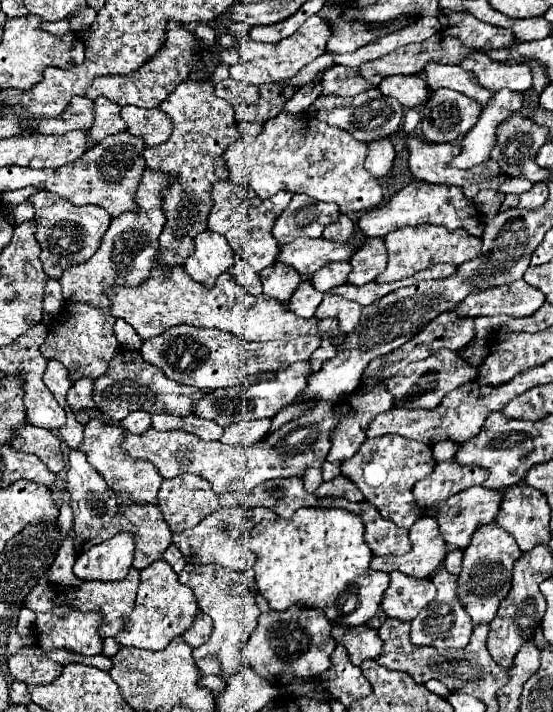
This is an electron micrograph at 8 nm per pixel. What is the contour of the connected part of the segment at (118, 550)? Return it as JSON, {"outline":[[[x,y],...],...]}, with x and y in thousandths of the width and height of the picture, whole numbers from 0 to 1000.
{"outline":[[[231,746],[192,757],[152,774],[134,794],[134,805],[152,816],[217,816],[239,799],[246,757]]]}

